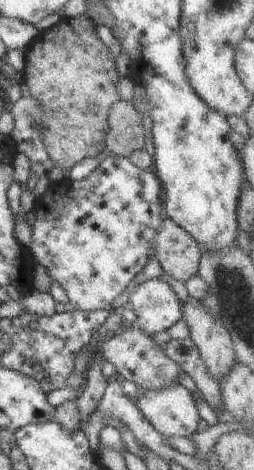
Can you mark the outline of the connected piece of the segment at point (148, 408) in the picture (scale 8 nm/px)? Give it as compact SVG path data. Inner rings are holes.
M174 385L164 391L148 391L137 387L135 404L163 438L192 438L198 433L199 411L184 386Z

